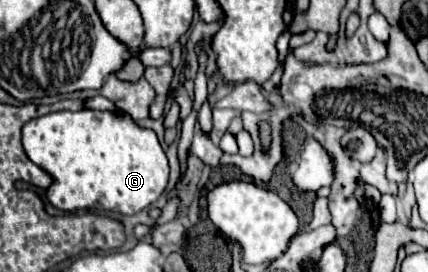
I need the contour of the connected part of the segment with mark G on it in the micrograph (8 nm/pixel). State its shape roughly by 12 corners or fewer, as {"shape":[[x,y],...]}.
{"shape":[[124,111],[22,127],[60,211],[134,215],[166,189],[156,133]]}

